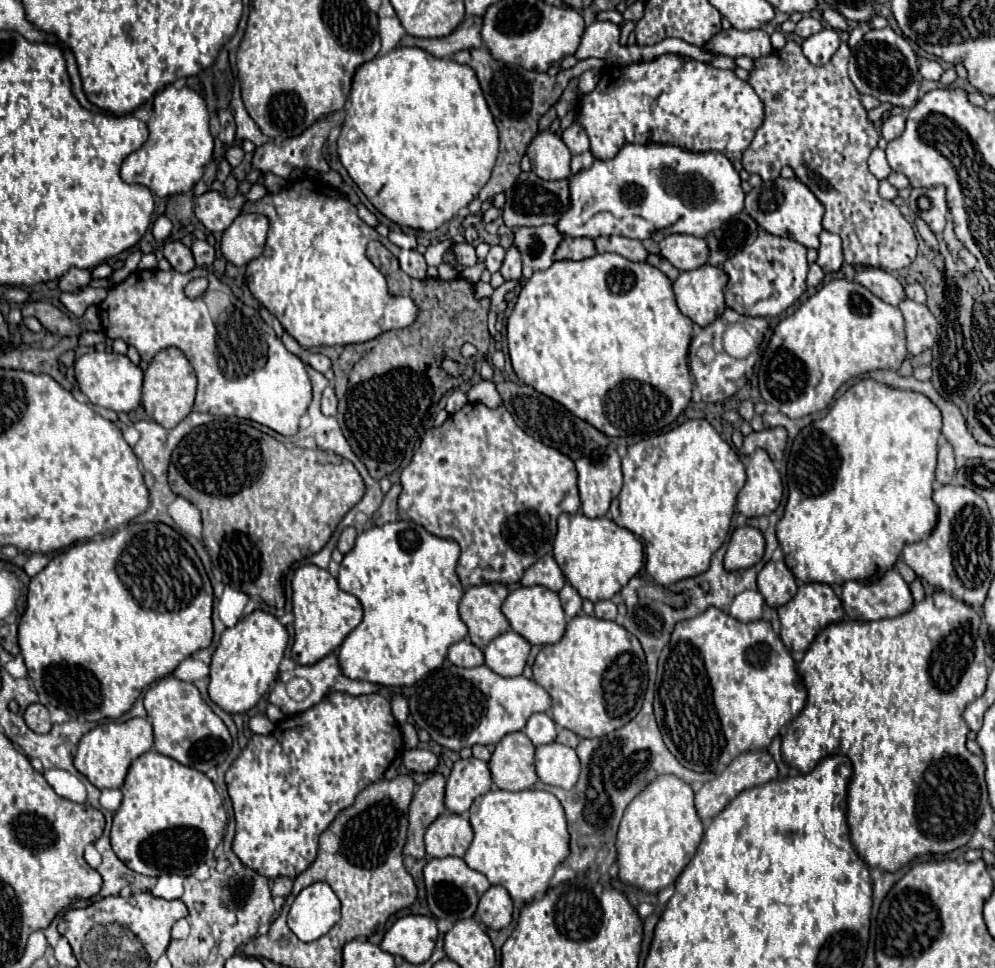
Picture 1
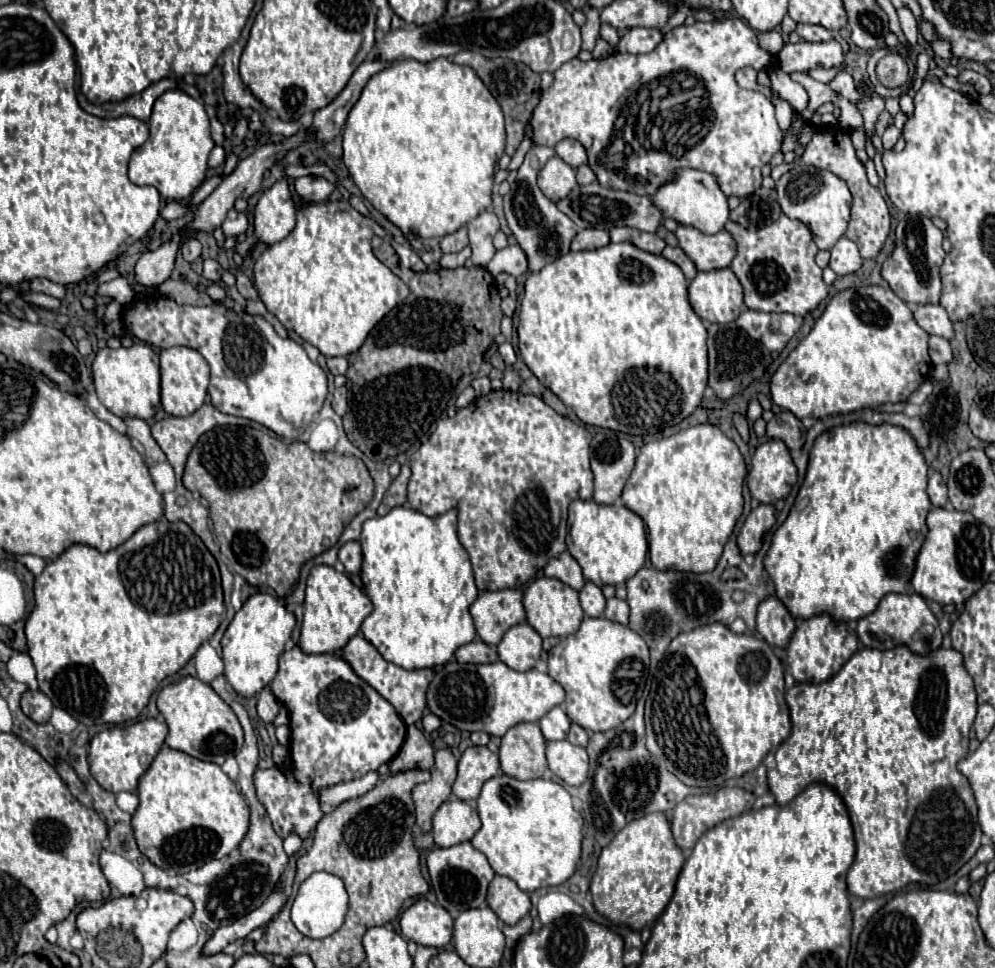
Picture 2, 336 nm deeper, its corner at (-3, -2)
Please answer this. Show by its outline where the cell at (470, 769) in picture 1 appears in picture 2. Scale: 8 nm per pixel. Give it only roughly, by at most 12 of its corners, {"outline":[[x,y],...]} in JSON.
{"outline":[[470,746],[458,762],[452,790],[460,800],[478,798],[496,776],[498,754]]}

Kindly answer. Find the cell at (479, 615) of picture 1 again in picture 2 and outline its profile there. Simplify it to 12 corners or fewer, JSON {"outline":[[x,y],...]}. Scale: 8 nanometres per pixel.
{"outline":[[520,590],[480,592],[470,606],[478,636],[496,646],[526,620]]}

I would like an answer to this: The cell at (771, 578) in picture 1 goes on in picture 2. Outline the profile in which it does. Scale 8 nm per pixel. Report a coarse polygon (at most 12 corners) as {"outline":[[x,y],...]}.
{"outline":[[776,596],[758,608],[756,630],[786,648],[796,620]]}

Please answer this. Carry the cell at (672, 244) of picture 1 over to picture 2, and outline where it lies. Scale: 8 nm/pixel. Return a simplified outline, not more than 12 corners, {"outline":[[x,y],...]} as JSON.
{"outline":[[680,224],[680,248],[698,270],[726,268],[736,242],[726,230],[704,234]]}

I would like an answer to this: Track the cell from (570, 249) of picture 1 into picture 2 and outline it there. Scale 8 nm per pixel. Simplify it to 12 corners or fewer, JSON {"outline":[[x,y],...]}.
{"outline":[[586,228],[572,240],[572,250],[594,250],[610,242],[606,230]]}

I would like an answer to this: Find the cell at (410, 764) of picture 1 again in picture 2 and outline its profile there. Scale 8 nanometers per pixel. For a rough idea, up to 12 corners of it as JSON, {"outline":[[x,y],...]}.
{"outline":[[408,726],[406,740],[388,762],[390,772],[430,770],[434,748]]}

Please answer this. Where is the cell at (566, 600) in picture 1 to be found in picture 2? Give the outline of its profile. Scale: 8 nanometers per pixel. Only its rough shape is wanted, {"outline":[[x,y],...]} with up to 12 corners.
{"outline":[[586,582],[580,604],[586,616],[602,616],[606,598],[596,584]]}

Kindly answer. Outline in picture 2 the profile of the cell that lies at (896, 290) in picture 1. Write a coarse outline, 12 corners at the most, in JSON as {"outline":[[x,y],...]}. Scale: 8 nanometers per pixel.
{"outline":[[940,304],[914,310],[928,334],[952,340],[954,328]]}

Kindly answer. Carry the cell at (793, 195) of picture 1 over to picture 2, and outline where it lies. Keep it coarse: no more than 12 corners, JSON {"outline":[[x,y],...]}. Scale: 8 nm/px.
{"outline":[[798,164],[776,182],[788,218],[820,250],[844,236],[852,194],[840,176]]}

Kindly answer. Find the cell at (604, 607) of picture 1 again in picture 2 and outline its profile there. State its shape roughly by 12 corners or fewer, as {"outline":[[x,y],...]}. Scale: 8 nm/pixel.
{"outline":[[610,598],[604,610],[608,620],[628,624],[628,604]]}

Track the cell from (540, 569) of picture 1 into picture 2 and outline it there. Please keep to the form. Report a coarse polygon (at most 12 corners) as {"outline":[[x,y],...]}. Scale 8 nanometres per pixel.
{"outline":[[562,552],[552,558],[544,574],[580,590],[584,576],[580,564]]}

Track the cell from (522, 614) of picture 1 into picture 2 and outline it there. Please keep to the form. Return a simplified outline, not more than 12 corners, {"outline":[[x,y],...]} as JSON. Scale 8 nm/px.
{"outline":[[558,578],[524,592],[528,624],[542,638],[574,634],[578,592]]}

